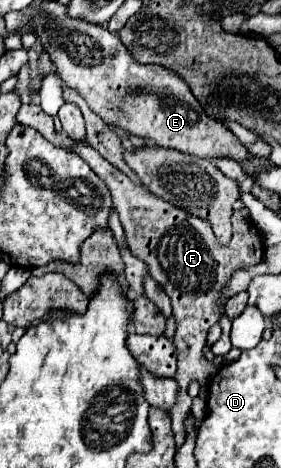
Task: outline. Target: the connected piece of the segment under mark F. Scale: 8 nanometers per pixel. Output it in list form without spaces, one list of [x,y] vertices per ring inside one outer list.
[[[39,104],[21,106],[17,112],[17,122],[23,126],[31,126],[39,130],[51,144],[77,152],[103,182],[111,190],[113,204],[119,212],[121,224],[125,228],[125,238],[131,252],[149,264],[149,274],[155,282],[161,284],[165,294],[171,298],[177,332],[173,344],[177,348],[177,376],[179,382],[179,400],[171,408],[173,432],[177,448],[183,446],[185,434],[185,420],[191,416],[191,396],[187,396],[187,386],[191,380],[199,380],[205,384],[217,372],[217,368],[203,358],[203,346],[207,342],[207,330],[213,324],[219,324],[221,316],[225,314],[225,302],[221,302],[221,290],[227,288],[235,270],[255,266],[263,260],[265,244],[259,228],[247,218],[247,210],[233,214],[233,238],[229,246],[221,246],[213,236],[209,222],[189,216],[185,210],[157,198],[155,194],[147,192],[147,188],[133,184],[121,170],[117,170],[111,162],[107,162],[93,146],[89,144],[75,144],[75,140],[67,140],[63,132],[53,128],[53,118],[47,116]]]

